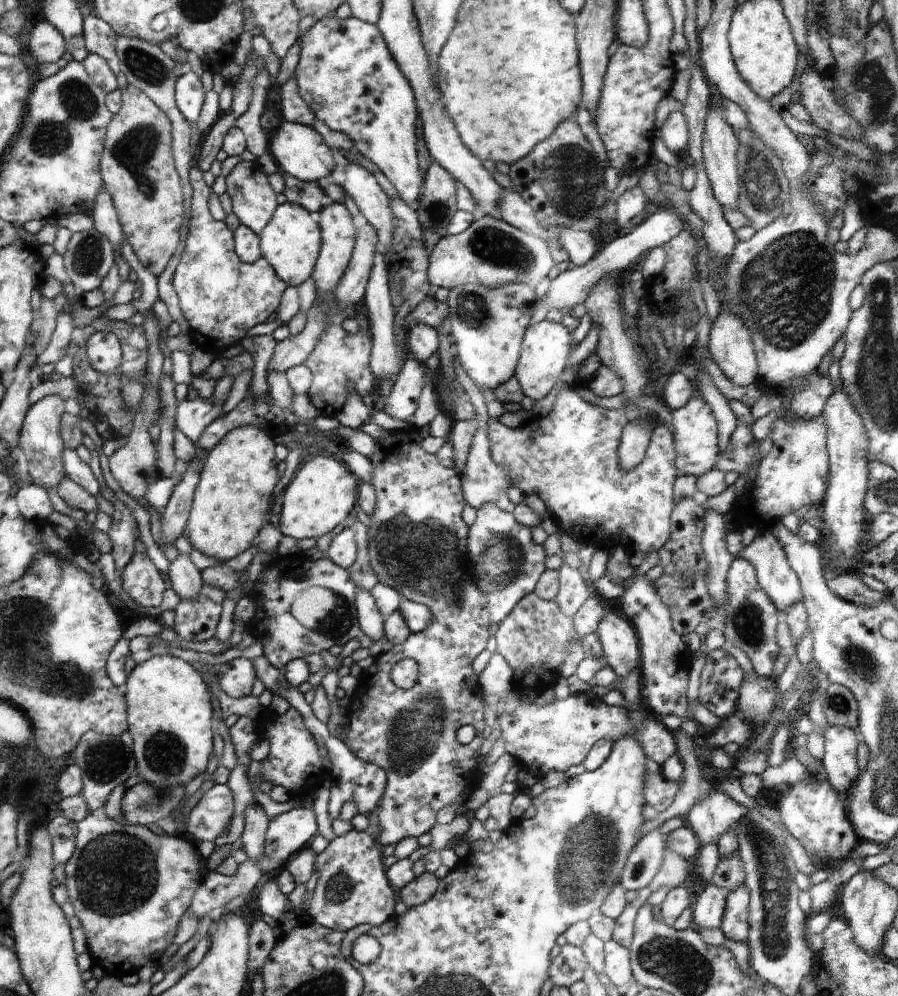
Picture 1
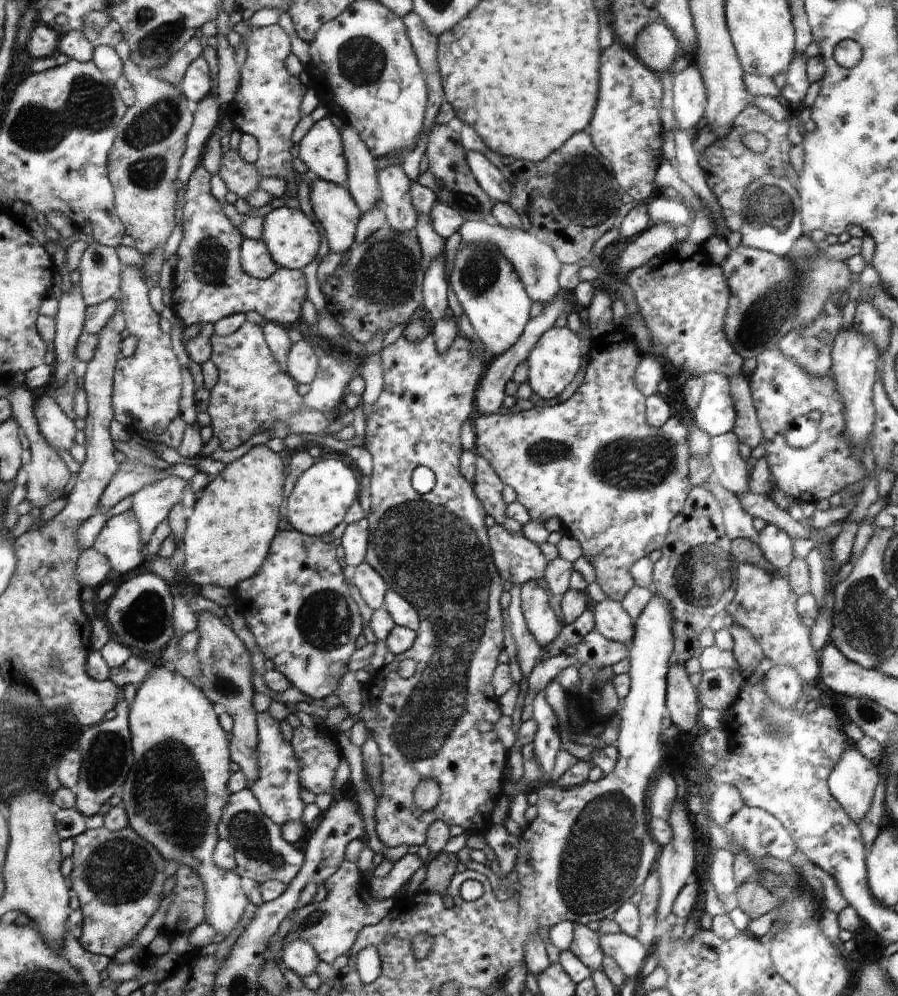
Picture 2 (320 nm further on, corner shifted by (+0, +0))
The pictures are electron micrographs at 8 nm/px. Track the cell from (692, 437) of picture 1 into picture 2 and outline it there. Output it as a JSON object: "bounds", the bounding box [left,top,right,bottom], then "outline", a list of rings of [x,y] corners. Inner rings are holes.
{"bounds":[692,372,738,438],"outline":[[[717,372],[702,374],[702,382],[702,395],[692,412],[695,424],[710,438],[733,431],[738,412],[730,380]]]}

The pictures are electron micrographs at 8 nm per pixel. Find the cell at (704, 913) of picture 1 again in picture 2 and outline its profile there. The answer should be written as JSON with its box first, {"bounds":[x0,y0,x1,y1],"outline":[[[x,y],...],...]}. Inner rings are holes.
{"bounds":[706,849,737,900],"outline":[[[718,849],[712,858],[706,879],[712,885],[712,891],[716,892],[718,900],[724,900],[737,891],[733,878],[734,856],[728,849]]]}

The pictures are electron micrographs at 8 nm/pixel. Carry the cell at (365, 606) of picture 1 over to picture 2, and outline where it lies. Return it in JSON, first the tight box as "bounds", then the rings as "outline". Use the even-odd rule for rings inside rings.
{"bounds":[351,562,389,611],"outline":[[[362,562],[351,570],[351,575],[352,583],[359,590],[364,604],[372,611],[383,607],[385,594],[389,587],[380,574],[370,564]]]}

